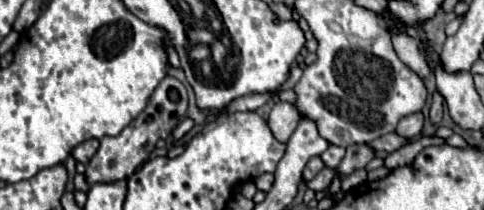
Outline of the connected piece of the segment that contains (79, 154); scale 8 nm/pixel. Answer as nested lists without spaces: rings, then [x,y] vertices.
[[[91,138],[91,140],[79,144],[79,146],[73,150],[73,158],[75,158],[77,162],[81,162],[81,164],[87,164],[87,162],[93,158],[93,154],[97,152],[97,148],[99,148],[99,140]]]

